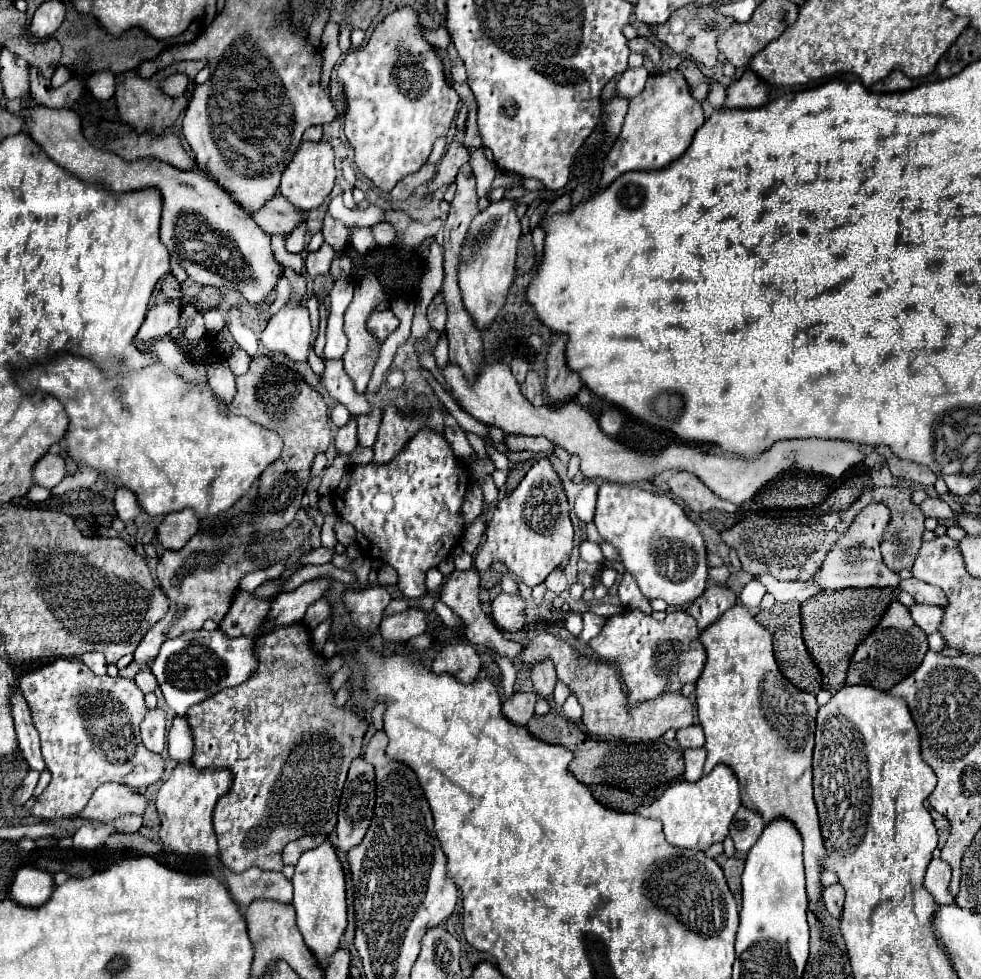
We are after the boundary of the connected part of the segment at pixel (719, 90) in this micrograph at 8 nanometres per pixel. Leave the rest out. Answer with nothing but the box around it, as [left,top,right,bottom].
[708,78,726,108]

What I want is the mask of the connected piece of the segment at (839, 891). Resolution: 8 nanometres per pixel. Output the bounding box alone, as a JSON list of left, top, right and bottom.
[822,884,844,920]

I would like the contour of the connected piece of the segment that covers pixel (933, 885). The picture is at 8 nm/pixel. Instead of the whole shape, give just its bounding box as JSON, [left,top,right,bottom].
[924,860,954,906]

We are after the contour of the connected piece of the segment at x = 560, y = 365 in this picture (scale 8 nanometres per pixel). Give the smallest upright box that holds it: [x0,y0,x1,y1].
[546,334,582,404]

